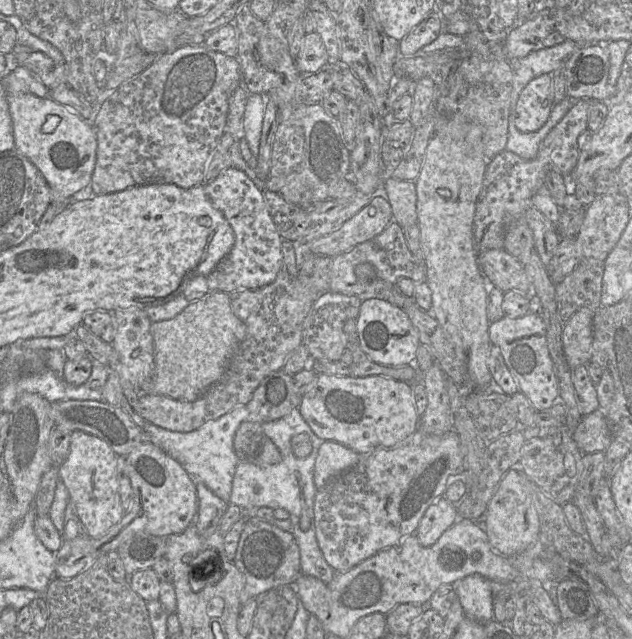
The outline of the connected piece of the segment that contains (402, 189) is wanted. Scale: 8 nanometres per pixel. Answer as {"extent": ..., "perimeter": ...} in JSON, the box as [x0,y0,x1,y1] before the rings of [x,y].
{"extent":[383,177,417,228],"perimeter":[[[392,177],[383,181],[392,216],[401,228],[417,224],[416,187],[414,182]]]}

